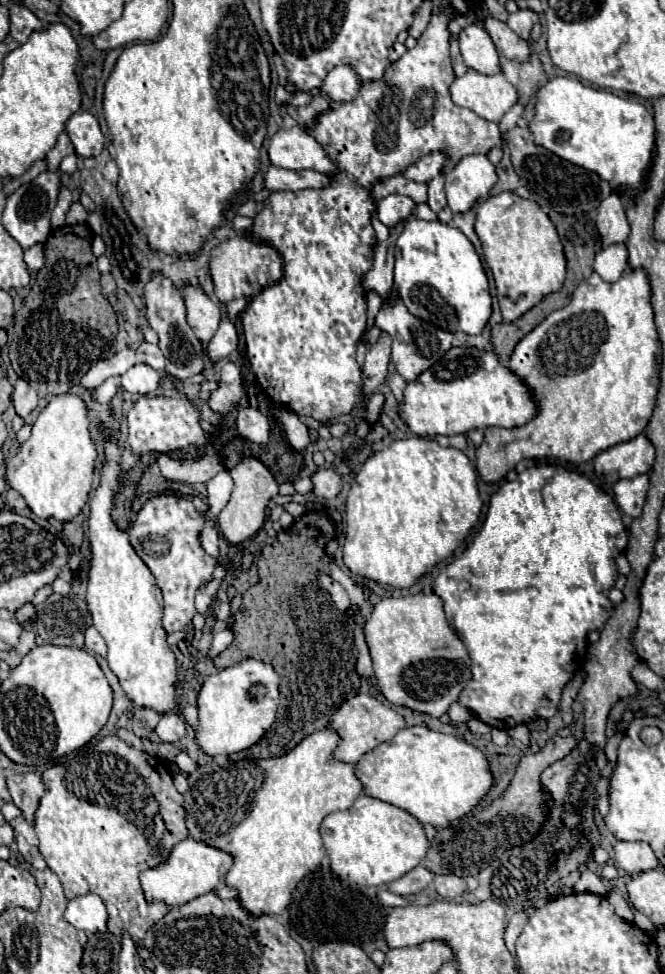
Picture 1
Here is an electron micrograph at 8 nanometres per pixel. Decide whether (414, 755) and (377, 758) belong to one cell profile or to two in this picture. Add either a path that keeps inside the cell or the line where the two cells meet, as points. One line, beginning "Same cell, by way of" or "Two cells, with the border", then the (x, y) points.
Same cell, by way of (395, 754)

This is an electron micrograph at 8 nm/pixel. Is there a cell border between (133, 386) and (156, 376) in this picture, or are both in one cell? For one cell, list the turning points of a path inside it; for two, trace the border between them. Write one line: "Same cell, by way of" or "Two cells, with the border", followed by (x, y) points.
Same cell, by way of (143, 375)

